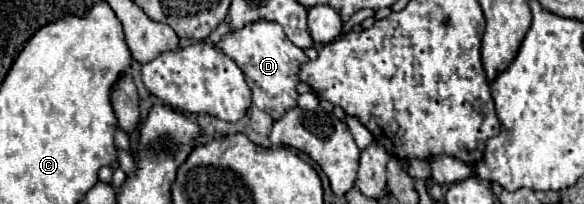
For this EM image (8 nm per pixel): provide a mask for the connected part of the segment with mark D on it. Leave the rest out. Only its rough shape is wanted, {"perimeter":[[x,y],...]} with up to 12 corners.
{"perimeter":[[278,23],[208,39],[244,71],[252,103],[272,119],[298,105],[308,55]]}

